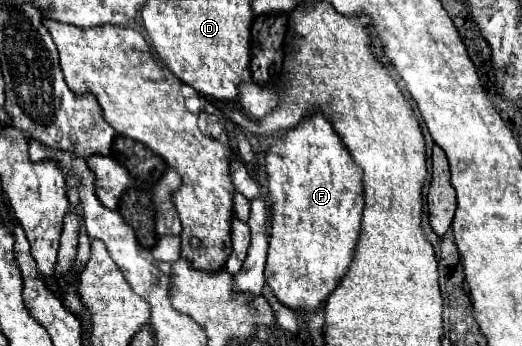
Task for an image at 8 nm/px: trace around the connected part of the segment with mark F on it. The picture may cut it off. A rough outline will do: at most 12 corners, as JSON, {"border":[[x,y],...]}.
{"border":[[322,112],[266,152],[266,284],[316,310],[352,262],[362,172]]}

